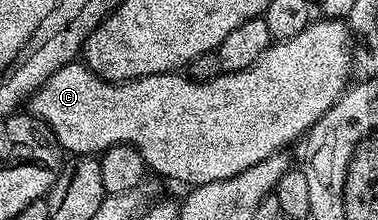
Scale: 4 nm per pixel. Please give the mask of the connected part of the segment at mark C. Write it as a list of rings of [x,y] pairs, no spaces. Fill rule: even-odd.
[[[317,18],[308,24],[303,34],[270,43],[259,62],[245,72],[227,72],[207,82],[171,72],[114,82],[102,80],[84,63],[74,62],[63,66],[63,70],[55,70],[28,100],[27,108],[57,135],[66,153],[100,154],[112,144],[130,144],[139,150],[152,171],[154,168],[169,180],[182,180],[188,186],[196,186],[231,178],[255,166],[255,162],[263,162],[263,158],[282,151],[289,146],[285,144],[301,135],[302,139],[346,91],[354,52],[355,40],[344,19]]]

